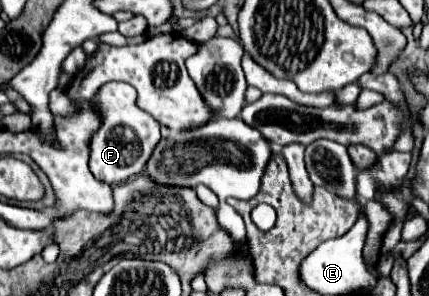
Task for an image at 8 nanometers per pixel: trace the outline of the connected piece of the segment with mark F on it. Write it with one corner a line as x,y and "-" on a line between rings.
121,81
105,83
93,97
93,109
101,119
101,127
93,133
93,139
89,143
89,169
95,179
109,185
127,181
129,177
143,173
153,147
161,139
159,123
149,113
141,111
135,101
137,93
133,91
133,87

